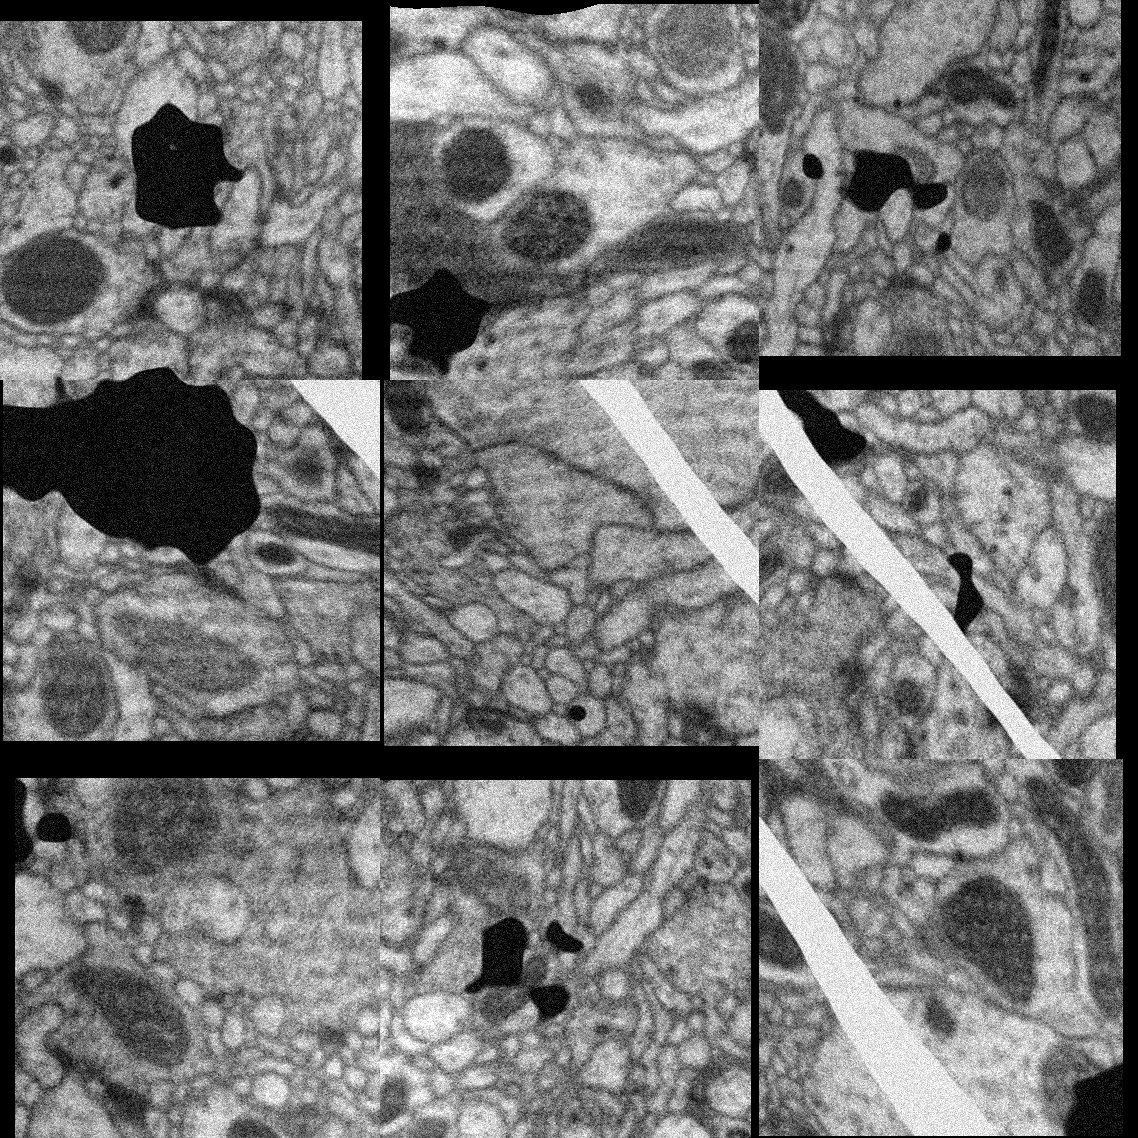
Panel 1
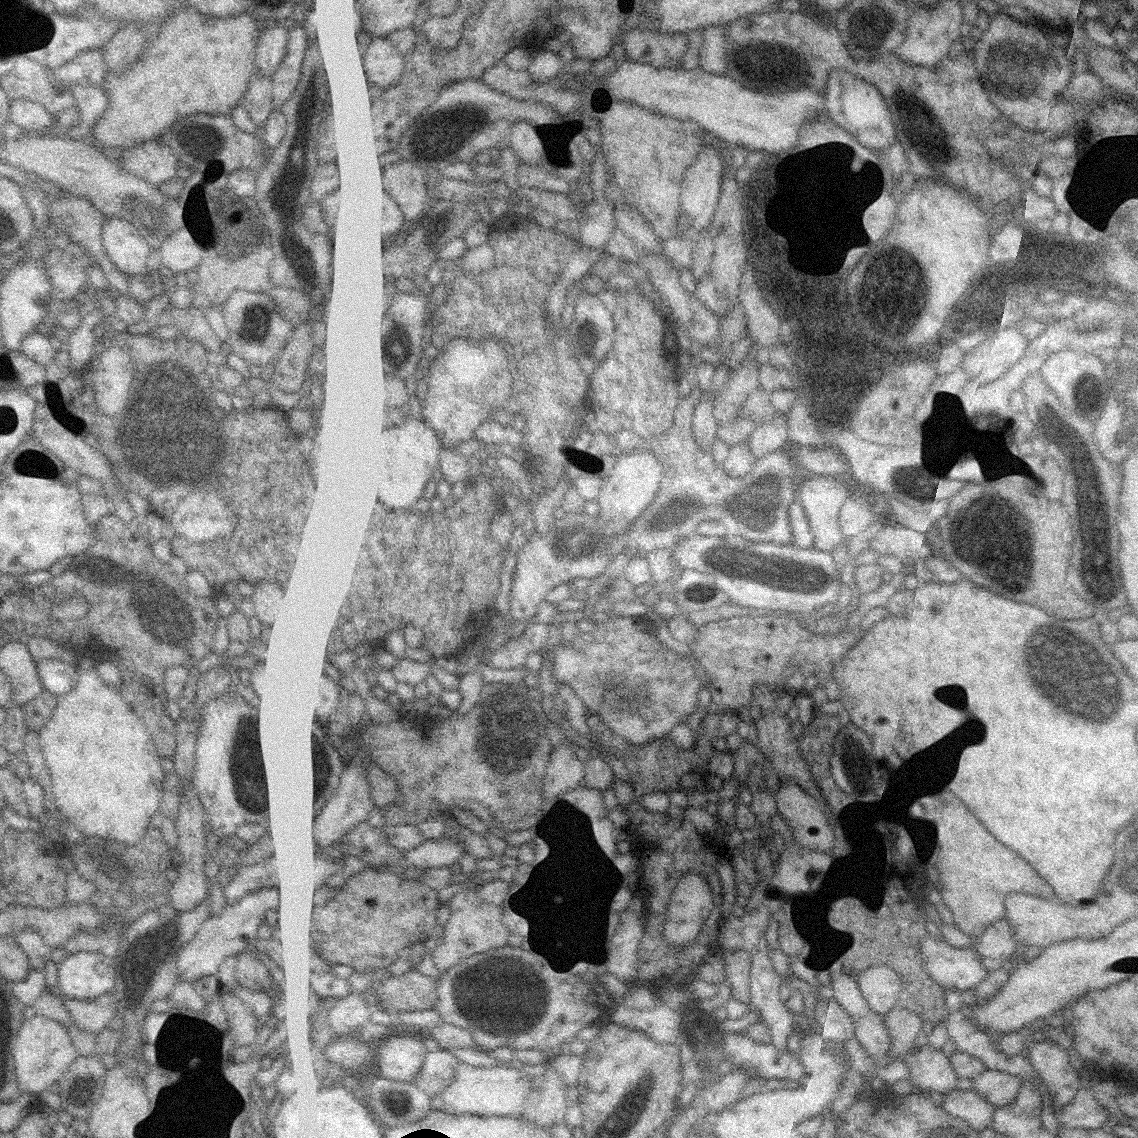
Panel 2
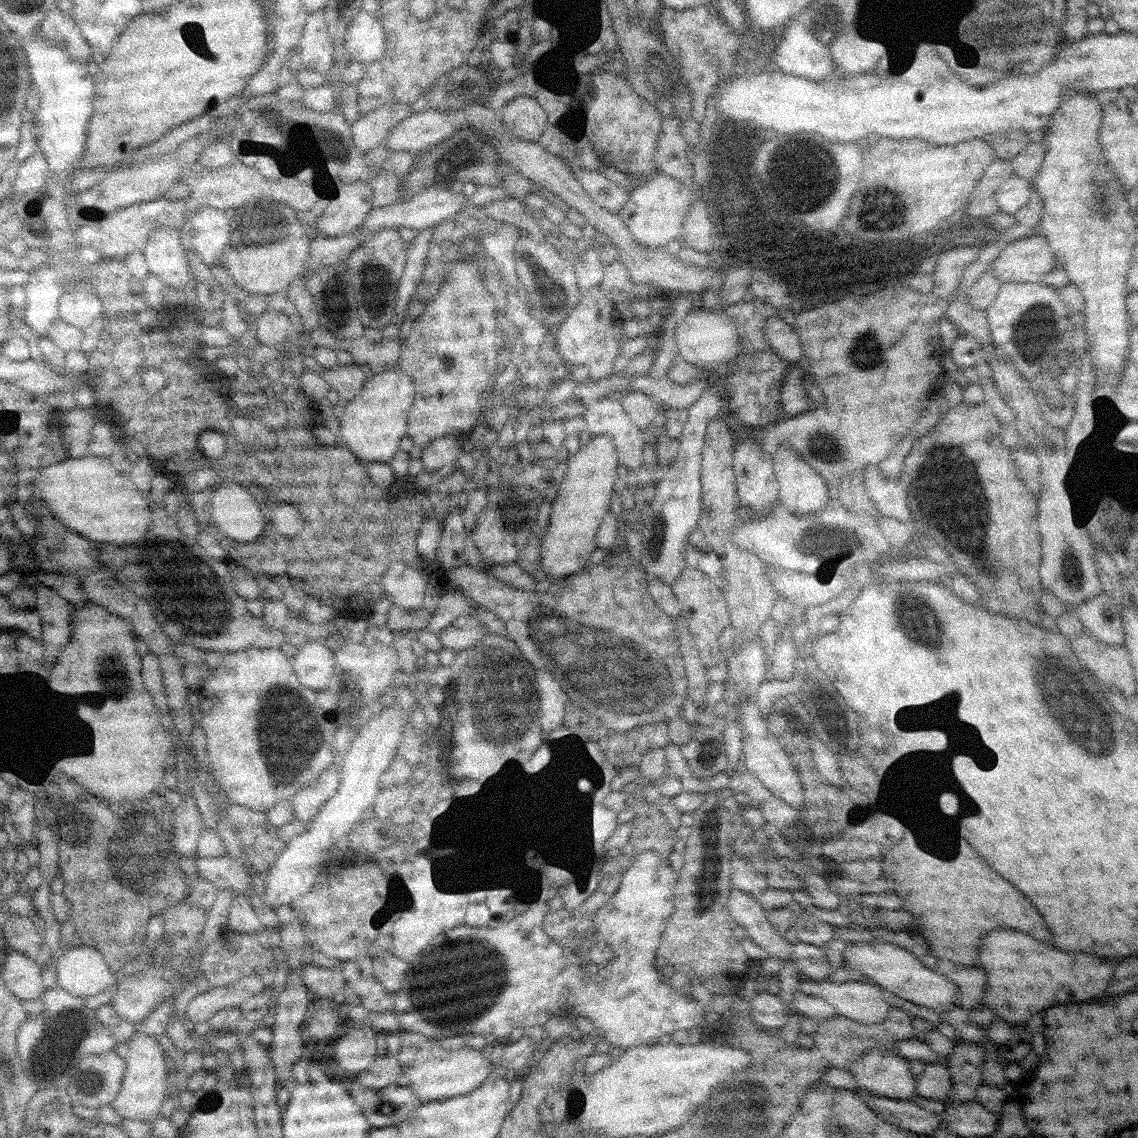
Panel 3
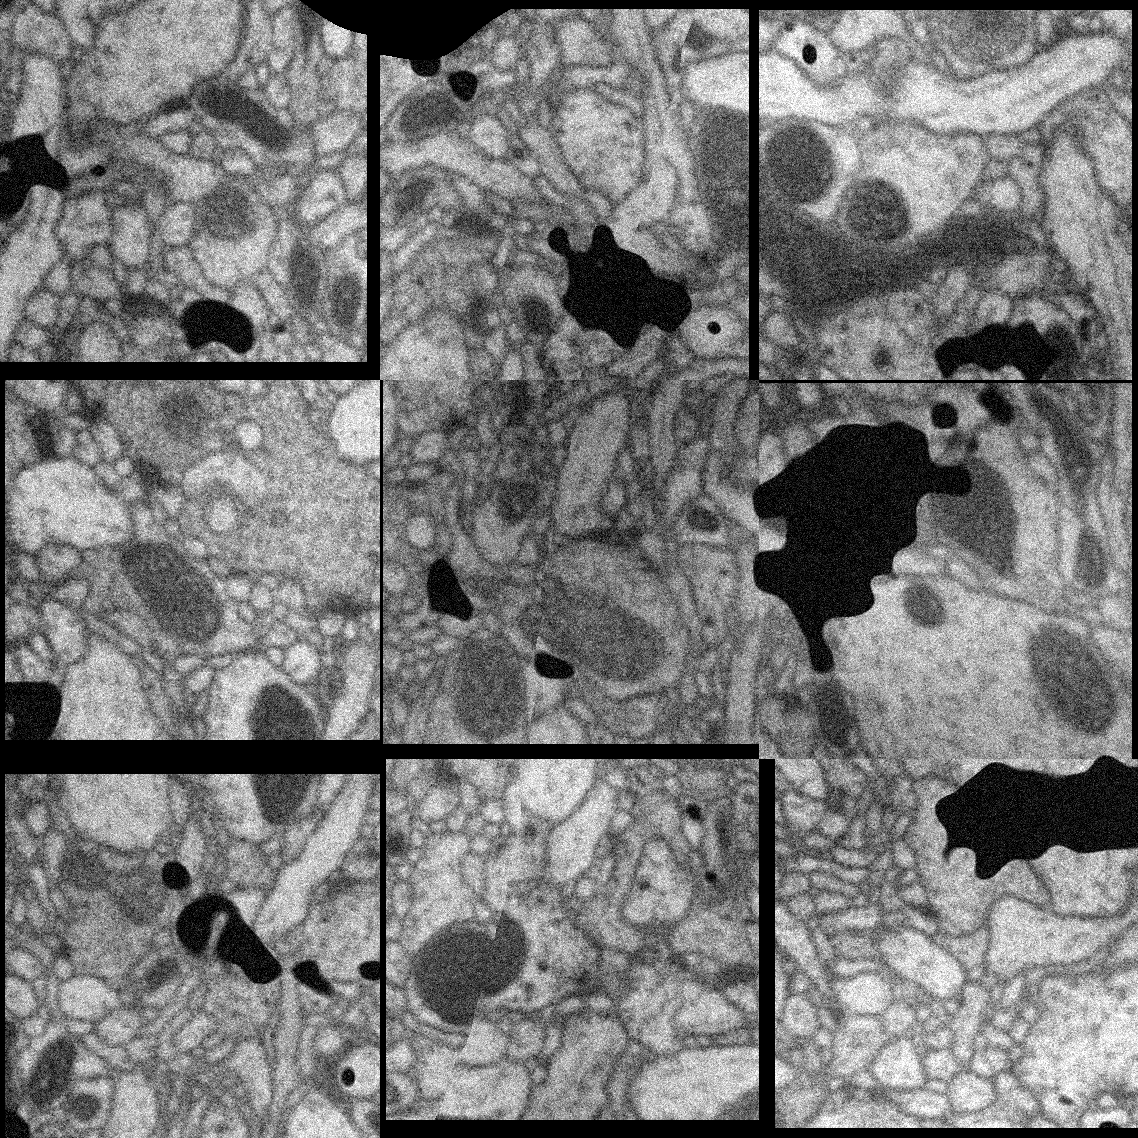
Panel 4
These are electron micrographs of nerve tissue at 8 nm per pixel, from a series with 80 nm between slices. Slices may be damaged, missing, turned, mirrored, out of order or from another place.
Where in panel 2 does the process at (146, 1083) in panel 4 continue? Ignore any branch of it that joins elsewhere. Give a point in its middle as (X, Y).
(120, 1117)

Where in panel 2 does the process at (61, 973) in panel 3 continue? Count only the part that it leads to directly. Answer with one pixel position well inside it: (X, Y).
(83, 976)

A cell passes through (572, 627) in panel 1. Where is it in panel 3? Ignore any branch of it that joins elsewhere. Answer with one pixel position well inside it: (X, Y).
(964, 1067)

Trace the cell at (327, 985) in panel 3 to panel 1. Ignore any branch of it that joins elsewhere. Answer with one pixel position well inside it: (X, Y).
(664, 993)

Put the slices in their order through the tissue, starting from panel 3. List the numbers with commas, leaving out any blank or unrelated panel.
3, 4, 1, 2

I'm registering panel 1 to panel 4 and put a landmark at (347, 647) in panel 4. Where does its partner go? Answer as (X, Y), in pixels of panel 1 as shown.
(324, 1076)

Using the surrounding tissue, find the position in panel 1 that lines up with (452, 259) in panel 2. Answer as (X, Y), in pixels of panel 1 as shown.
(769, 619)

